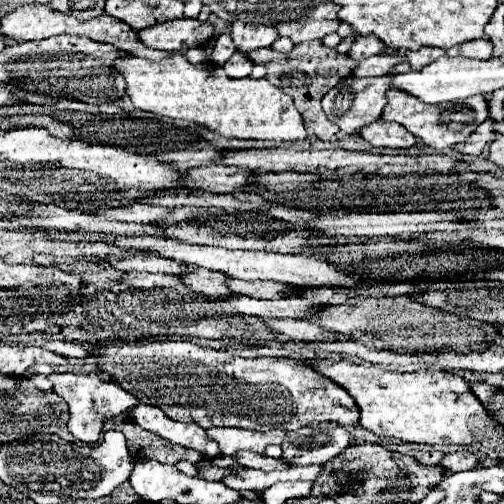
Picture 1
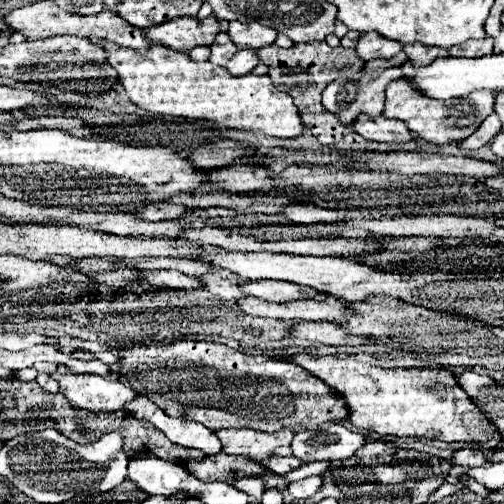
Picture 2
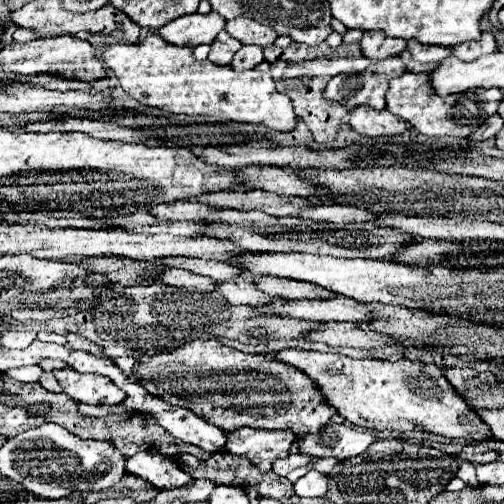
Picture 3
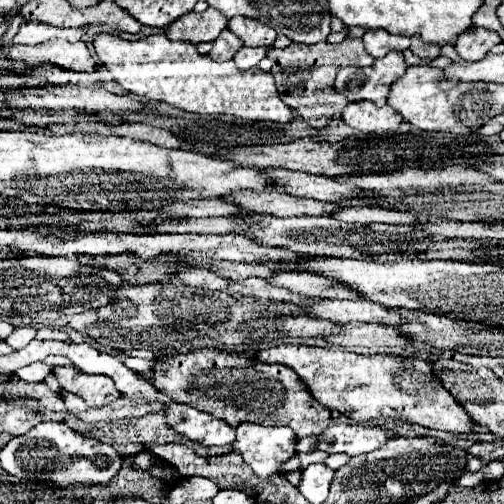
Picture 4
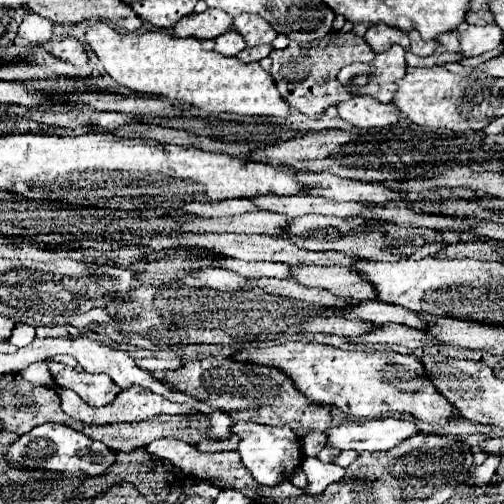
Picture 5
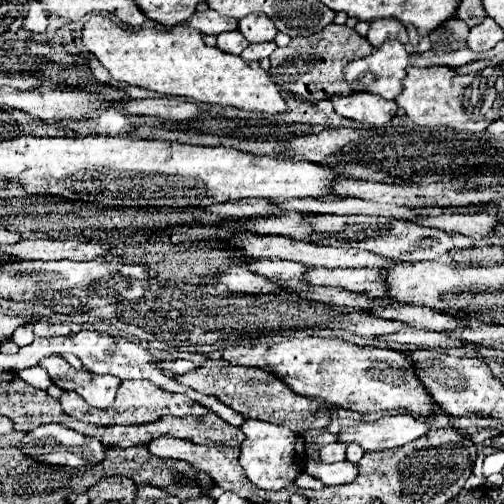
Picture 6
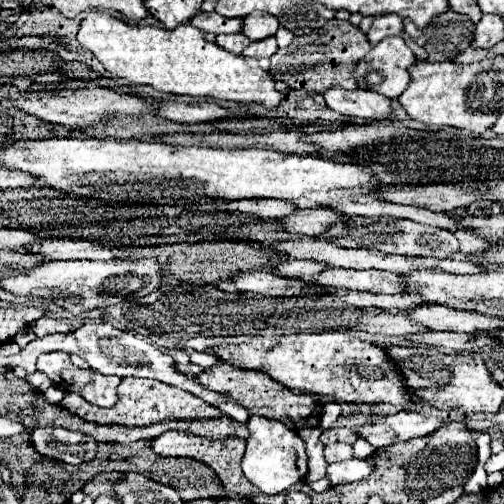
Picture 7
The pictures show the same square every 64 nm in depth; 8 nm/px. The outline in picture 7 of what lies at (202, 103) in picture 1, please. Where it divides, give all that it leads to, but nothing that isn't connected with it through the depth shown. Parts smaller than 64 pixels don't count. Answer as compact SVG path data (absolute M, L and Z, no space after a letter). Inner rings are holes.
M90 12L80 22L76 40L114 76L126 78L134 84L150 84L160 92L210 96L240 104L258 102L264 104L264 108L278 106L282 98L274 86L274 78L258 66L256 58L230 54L218 44L204 40L202 30L192 24L180 24L170 32L156 26L130 26L110 14Z

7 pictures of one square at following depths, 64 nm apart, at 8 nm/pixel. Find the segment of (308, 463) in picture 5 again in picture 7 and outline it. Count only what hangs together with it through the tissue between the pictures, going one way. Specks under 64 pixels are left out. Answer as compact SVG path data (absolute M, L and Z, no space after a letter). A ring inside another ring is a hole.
M350 458L342 462L334 462L326 468L326 478L336 484L348 484L354 480L368 478L372 472L372 462L368 458Z

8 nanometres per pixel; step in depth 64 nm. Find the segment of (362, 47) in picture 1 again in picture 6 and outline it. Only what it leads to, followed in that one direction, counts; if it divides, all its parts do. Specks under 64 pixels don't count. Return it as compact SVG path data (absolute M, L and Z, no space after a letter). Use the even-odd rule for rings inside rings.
M374 20L370 24L368 30L368 42L376 48L386 40L400 40L400 42L408 42L408 32L402 24L398 24L398 20Z

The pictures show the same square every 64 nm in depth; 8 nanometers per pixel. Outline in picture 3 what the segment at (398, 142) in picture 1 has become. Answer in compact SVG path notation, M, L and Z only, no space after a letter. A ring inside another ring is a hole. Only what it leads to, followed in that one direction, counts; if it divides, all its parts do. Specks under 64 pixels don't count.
M354 108L348 114L348 124L366 136L390 136L390 134L402 134L406 130L406 122L398 116L392 116L392 112L374 110L374 108Z

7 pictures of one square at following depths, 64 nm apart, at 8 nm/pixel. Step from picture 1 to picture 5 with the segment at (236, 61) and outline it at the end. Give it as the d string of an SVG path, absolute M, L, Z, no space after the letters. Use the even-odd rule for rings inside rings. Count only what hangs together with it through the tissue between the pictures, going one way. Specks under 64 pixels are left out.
M264 44L264 46L254 46L254 48L244 48L244 50L238 54L238 58L240 58L242 62L258 62L258 60L266 58L270 52L272 52L272 46L270 46L270 44Z

